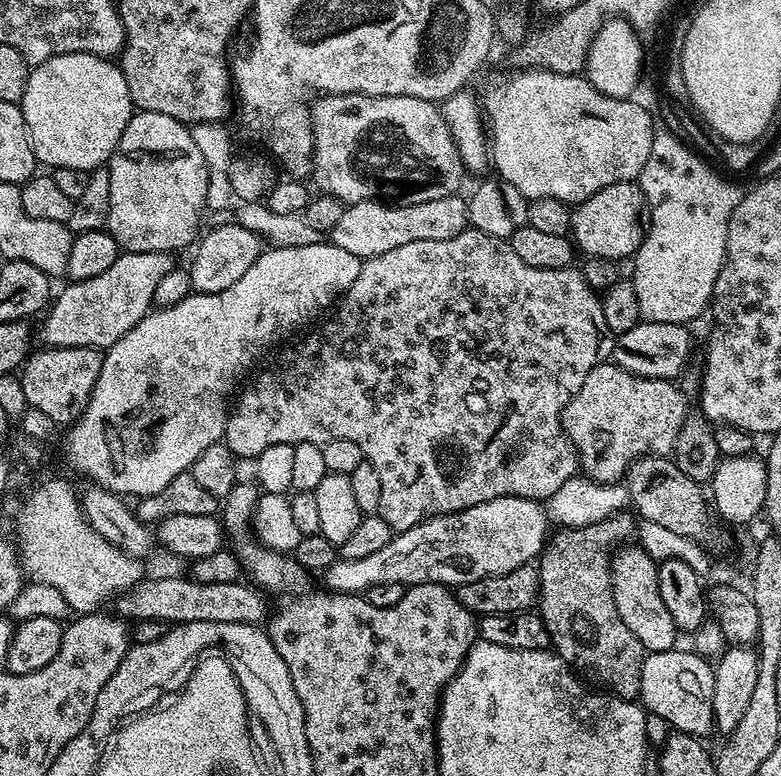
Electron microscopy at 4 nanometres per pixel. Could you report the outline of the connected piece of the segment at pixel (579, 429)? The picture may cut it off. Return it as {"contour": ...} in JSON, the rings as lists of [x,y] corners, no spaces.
{"contour":[[[605,362],[594,366],[594,370],[590,370],[590,374],[586,374],[586,382],[582,382],[582,390],[566,405],[564,413],[560,415],[564,433],[566,433],[568,440],[577,450],[578,464],[582,469],[583,475],[590,477],[591,480],[597,480],[600,484],[614,484],[623,481],[625,477],[627,477],[628,467],[630,467],[639,456],[668,456],[669,453],[671,453],[674,442],[678,438],[678,430],[682,430],[682,422],[685,417],[690,414],[690,408],[688,408],[688,404],[684,399],[686,399],[685,393],[681,391],[673,381],[635,376],[615,362]]]}

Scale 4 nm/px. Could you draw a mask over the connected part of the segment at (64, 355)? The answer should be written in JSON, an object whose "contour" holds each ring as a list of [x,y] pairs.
{"contour":[[[41,347],[33,351],[24,361],[18,376],[28,407],[42,410],[42,414],[46,414],[57,426],[70,426],[86,410],[103,361],[98,348]]]}

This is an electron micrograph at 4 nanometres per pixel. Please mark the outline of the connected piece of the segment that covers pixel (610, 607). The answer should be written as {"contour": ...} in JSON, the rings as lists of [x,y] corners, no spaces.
{"contour":[[[631,511],[616,512],[602,522],[581,528],[560,528],[548,537],[544,551],[538,557],[540,570],[540,598],[538,611],[550,637],[551,647],[577,673],[583,674],[593,685],[607,690],[623,700],[636,700],[642,686],[642,662],[646,649],[634,638],[630,626],[622,622],[612,589],[612,556],[618,546],[637,535],[638,520]]]}

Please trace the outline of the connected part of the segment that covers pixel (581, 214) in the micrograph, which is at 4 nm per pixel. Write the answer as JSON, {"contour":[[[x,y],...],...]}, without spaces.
{"contour":[[[639,183],[606,186],[598,190],[598,194],[575,205],[572,214],[571,239],[579,251],[580,248],[584,251],[585,257],[601,256],[617,262],[623,261],[623,256],[631,257],[640,247],[646,231],[642,223],[645,212],[646,205]]]}

